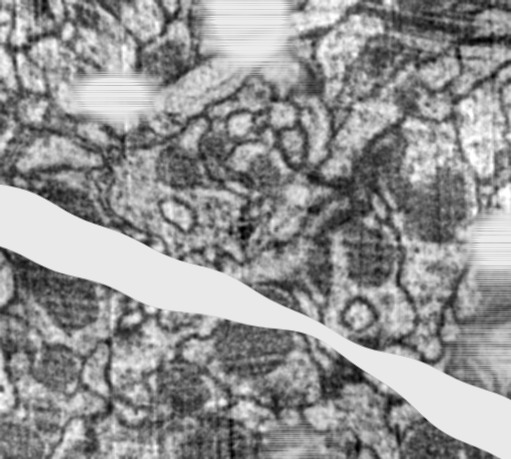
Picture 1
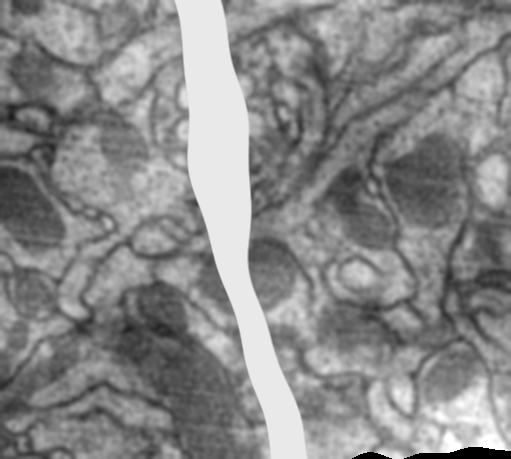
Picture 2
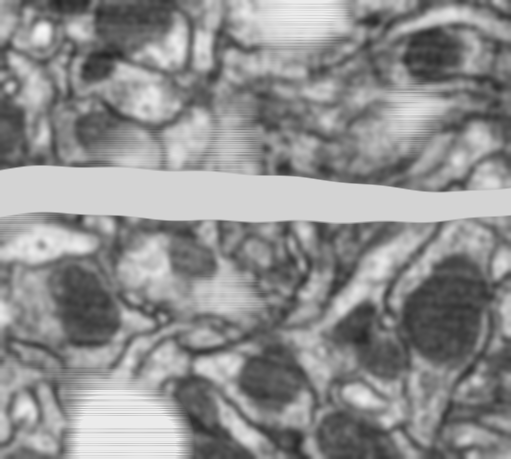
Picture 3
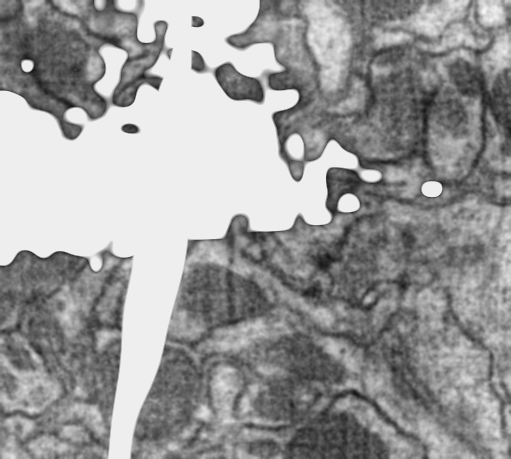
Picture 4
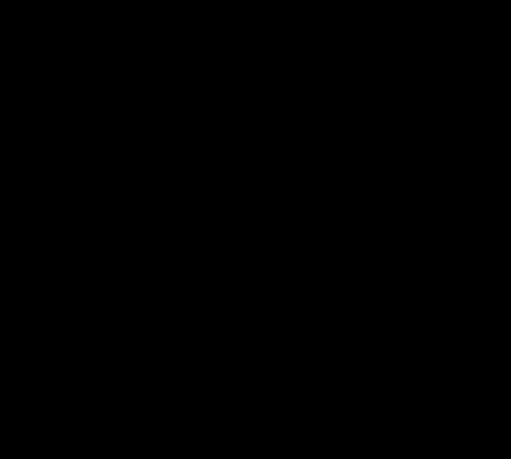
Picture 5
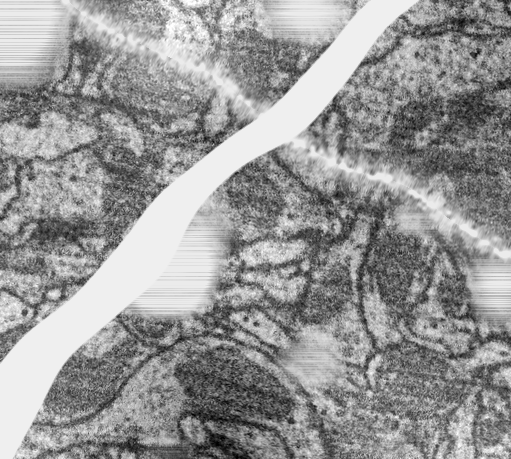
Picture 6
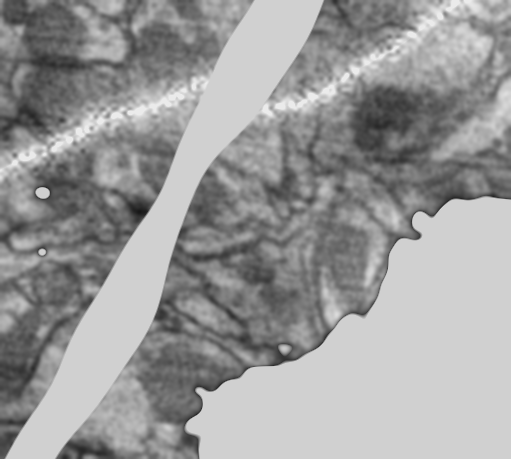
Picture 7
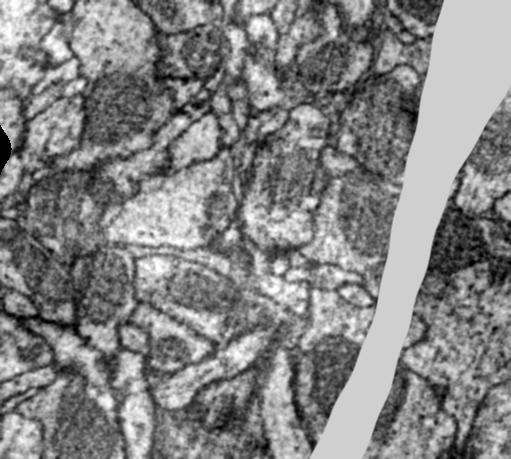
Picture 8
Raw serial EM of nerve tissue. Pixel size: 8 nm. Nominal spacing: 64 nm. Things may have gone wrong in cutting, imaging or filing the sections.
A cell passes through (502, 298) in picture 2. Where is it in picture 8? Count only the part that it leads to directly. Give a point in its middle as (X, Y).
(103, 285)

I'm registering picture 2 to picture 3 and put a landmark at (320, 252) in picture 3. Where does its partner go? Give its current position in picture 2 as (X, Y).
(311, 115)

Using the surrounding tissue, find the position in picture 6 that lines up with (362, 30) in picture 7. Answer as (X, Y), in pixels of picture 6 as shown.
(419, 23)

